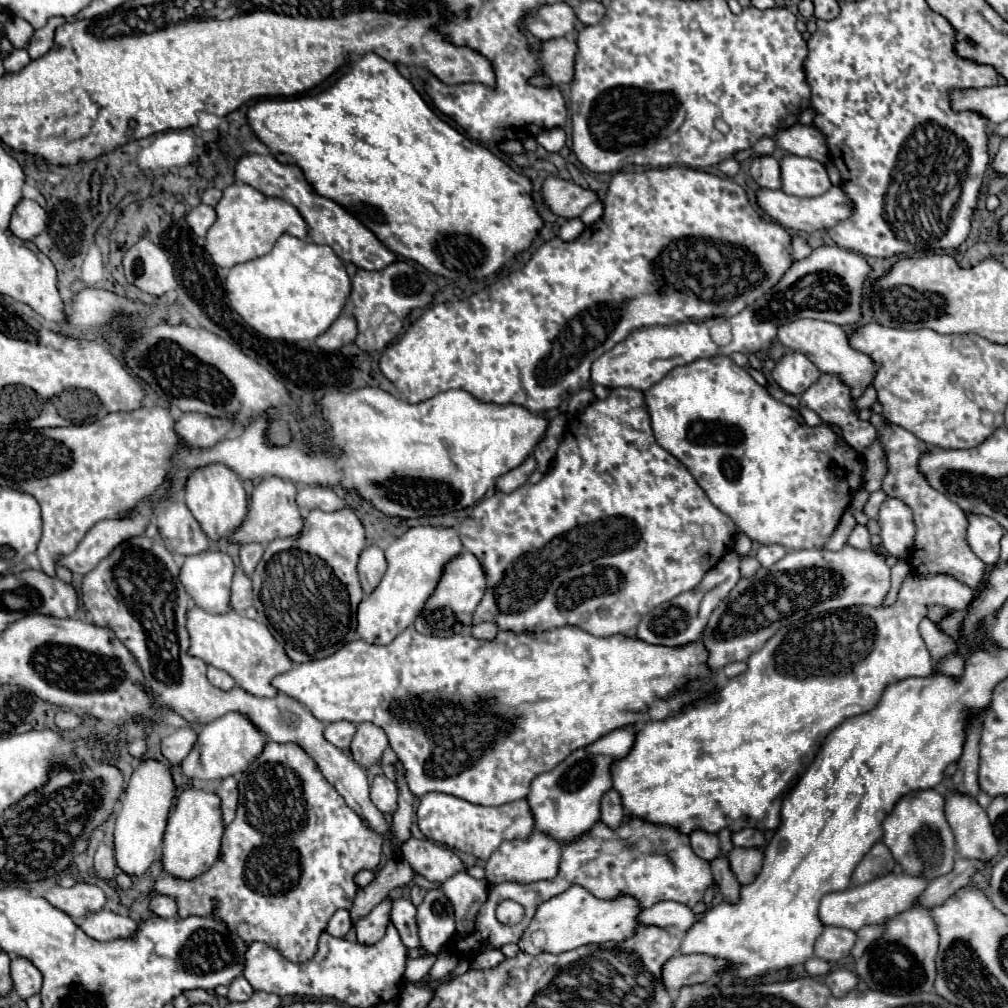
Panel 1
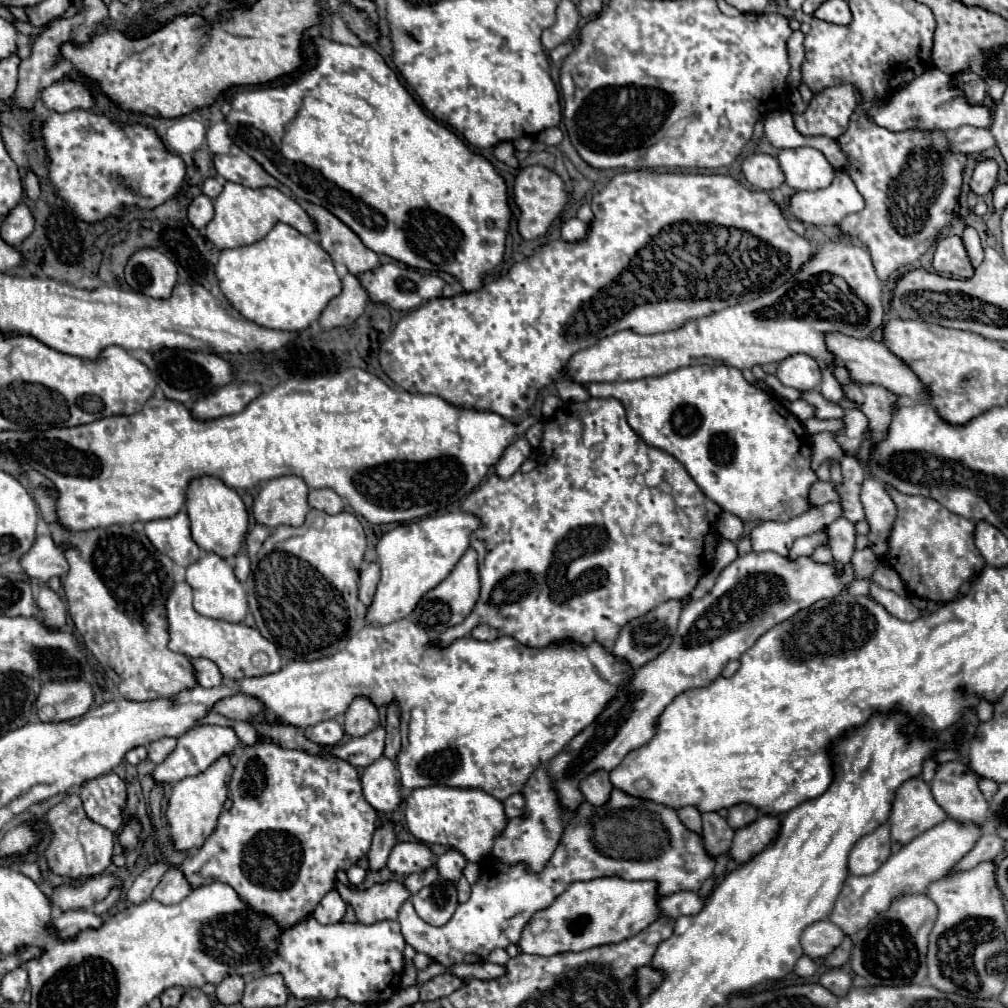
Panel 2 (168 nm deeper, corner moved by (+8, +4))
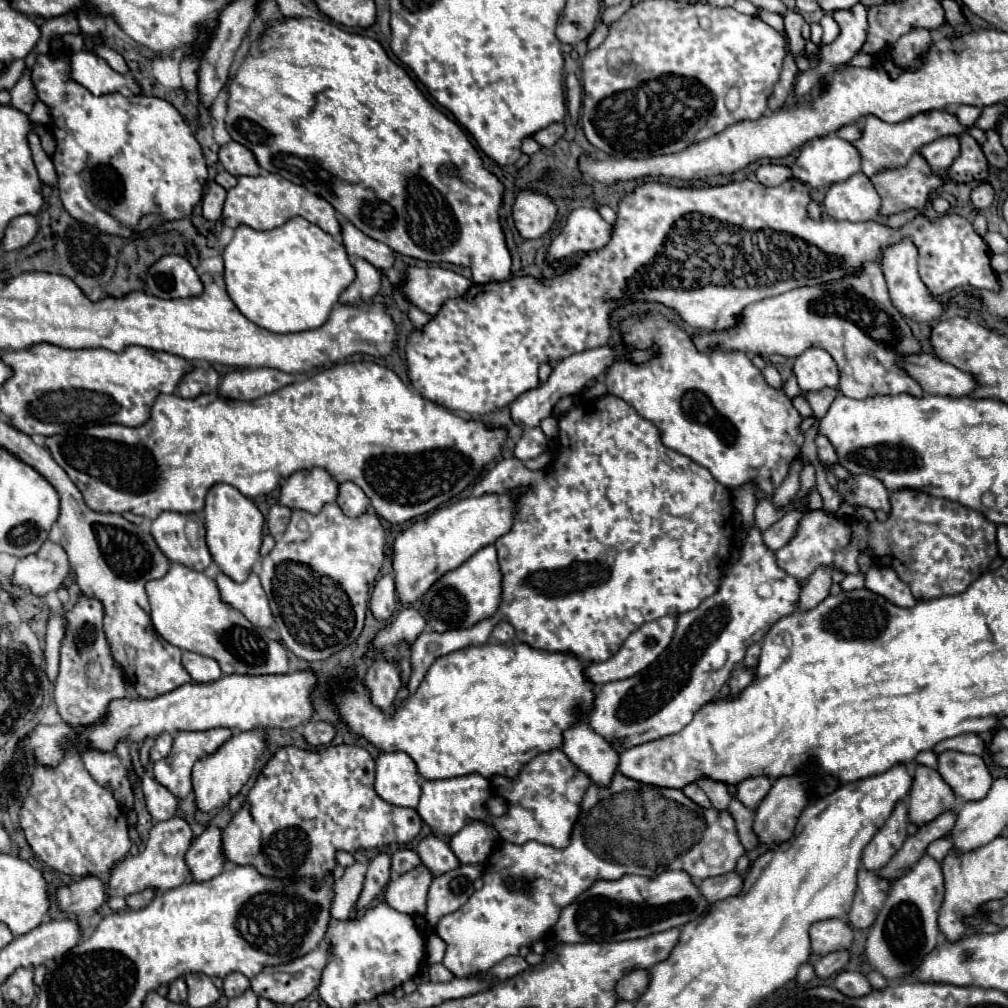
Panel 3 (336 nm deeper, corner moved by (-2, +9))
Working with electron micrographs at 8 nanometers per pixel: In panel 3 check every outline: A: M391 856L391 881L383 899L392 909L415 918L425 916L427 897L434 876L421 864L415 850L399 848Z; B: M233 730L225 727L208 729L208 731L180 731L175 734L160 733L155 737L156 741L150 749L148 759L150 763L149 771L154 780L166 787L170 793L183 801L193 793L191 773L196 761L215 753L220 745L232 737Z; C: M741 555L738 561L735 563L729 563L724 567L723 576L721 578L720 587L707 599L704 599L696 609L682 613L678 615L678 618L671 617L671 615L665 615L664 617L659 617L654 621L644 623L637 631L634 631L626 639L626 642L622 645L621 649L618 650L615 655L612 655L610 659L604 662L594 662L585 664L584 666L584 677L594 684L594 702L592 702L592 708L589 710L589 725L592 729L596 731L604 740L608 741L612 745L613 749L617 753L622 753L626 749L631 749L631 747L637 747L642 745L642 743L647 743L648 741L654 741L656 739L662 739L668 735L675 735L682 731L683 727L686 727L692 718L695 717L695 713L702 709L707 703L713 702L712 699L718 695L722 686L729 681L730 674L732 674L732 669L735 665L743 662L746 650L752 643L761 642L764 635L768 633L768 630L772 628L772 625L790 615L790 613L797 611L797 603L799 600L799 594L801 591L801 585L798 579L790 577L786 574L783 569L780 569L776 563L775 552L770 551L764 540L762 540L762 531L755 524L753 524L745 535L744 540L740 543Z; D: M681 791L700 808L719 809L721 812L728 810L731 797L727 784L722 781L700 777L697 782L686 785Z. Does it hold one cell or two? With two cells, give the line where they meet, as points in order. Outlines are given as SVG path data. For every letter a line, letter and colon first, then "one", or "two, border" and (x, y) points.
A: two, border (420, 864), (406, 872), (392, 877)
B: two, border (174, 735), (169, 752), (150, 765)
C: two, border (676, 618), (670, 642), (648, 666), (632, 676), (596, 687)
D: two, border (697, 782), (697, 786), (708, 797), (712, 807)

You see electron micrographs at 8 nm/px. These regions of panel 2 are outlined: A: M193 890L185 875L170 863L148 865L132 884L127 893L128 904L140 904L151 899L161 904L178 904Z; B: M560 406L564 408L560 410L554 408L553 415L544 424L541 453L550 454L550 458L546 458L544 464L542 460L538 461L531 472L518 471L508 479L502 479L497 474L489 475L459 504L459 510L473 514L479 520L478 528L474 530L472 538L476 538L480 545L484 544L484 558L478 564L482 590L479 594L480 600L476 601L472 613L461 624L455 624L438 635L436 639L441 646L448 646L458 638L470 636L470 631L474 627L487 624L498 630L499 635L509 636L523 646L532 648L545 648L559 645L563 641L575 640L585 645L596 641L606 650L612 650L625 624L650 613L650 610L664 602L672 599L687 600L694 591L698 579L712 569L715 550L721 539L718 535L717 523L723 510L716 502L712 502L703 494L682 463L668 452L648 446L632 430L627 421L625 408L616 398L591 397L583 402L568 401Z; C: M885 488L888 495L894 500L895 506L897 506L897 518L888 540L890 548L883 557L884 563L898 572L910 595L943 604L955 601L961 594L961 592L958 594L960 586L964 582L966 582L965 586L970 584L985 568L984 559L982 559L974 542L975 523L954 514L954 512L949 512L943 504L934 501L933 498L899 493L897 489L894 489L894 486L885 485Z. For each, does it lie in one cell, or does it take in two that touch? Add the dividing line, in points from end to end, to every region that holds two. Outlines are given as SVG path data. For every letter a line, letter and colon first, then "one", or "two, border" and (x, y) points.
A: two, border (172, 866), (153, 888), (150, 894), (151, 898)
B: one
C: one

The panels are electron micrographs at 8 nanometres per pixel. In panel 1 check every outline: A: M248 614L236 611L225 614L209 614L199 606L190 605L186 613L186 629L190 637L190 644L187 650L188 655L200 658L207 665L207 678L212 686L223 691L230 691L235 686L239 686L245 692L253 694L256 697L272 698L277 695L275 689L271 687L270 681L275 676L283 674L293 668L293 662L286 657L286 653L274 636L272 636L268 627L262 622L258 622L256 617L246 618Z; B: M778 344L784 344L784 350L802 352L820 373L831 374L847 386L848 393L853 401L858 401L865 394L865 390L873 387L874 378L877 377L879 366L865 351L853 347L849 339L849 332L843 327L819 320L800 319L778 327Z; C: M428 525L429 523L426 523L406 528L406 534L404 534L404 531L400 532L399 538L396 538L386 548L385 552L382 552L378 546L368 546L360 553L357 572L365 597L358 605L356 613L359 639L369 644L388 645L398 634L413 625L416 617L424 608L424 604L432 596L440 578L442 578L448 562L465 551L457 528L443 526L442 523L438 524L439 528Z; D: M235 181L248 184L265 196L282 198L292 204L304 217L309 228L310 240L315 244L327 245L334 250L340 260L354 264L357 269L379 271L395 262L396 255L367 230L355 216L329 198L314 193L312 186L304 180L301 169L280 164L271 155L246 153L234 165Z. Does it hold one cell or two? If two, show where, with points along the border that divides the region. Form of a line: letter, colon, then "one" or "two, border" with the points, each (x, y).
A: two, border (207, 665), (223, 669), (233, 679), (235, 684)
B: one
C: two, border (385, 552), (385, 571), (376, 587), (365, 595)
D: one

